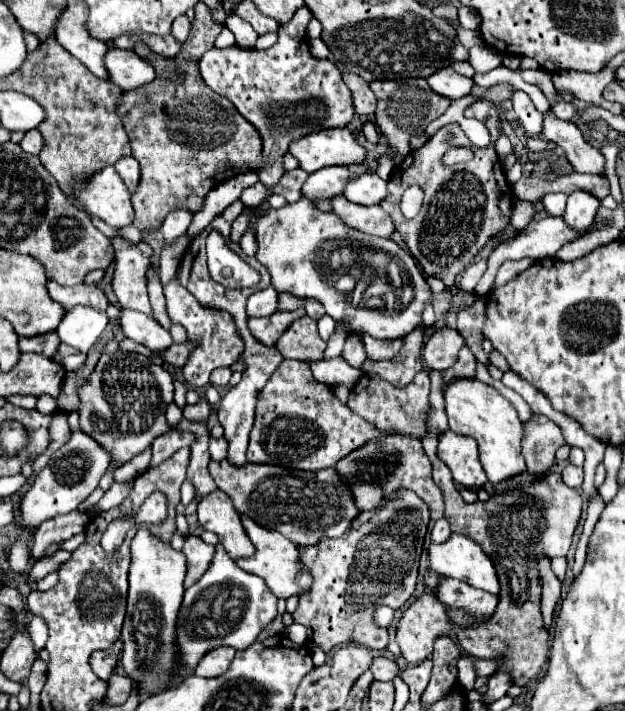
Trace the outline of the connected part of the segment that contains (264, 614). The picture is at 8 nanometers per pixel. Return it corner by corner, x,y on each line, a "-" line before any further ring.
217,546
213,564
201,576
197,584
185,590
185,598
177,616
177,648
181,658
177,658
177,678
173,682
183,682
185,676
193,674
197,662
219,646
229,646
235,650
249,648
259,632
271,624
277,616
277,598
265,586
259,576
241,570
221,546

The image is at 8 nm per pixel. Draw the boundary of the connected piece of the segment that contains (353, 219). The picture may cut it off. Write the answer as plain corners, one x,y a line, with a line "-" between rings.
335,196
331,200
331,204
333,204
335,214
351,228
357,228
365,234
379,236
379,238
391,238
395,232
393,220
377,204
361,206
361,204
353,204
353,202
345,200
343,196

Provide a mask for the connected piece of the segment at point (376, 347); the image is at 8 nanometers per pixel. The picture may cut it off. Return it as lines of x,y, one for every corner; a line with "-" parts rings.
365,336
363,338
363,344
365,344
365,352
367,352
367,358
369,360
389,360
393,358
401,346
403,346
403,340
375,340
371,336

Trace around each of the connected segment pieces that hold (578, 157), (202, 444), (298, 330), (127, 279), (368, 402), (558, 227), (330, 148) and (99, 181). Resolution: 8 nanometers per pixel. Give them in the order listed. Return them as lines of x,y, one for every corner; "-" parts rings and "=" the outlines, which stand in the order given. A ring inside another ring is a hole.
549,112
543,122
543,136
565,150
575,172
605,174
605,158
597,148
583,140
581,130
573,122
559,120
=
181,420
177,430
187,430
187,432
193,432
197,434
197,445
191,447
191,456
187,467
186,477
195,484
197,488
197,494
203,496
203,494
211,494
217,486
207,470
207,464
209,464
209,450
207,450
207,444
209,444
209,432
207,432
207,424
195,424
195,422
189,422
189,420
=
303,316
289,326
289,330
277,340
275,348
285,354
285,358
317,362
323,360
327,344
317,334
317,322
309,316
=
121,238
113,240
113,248
115,248
113,290
117,294
121,308
139,310
139,312
151,316
145,272
151,266
149,258
151,258
153,250
145,242
131,244
=
421,372
413,378
411,384
401,386
401,388
385,382
383,378
377,378
377,374
363,374
359,378
359,382
353,386
347,406
355,414
373,422
379,430
397,432
397,434
413,436
413,438
423,438
425,436
425,418
427,418
427,408
429,408
429,374
=
547,216
547,218
537,220
537,222
531,222
525,230
519,232
519,236
517,236
513,242
503,242
501,246
497,246
497,248
493,250
493,254
491,254
489,260
487,260
487,270
485,270
483,278
479,280
479,284
477,284
477,296
485,296
485,294
493,288
497,270
499,270
499,266
501,266
505,260
513,260
513,258
533,258
533,260
555,258
555,252
557,252
561,246
565,246
567,242
577,240
579,236
583,236
583,234
587,234
587,232
599,228
599,226
601,226
601,224
593,222
587,230
573,230
573,228
569,228
569,226
563,222
563,218
553,218
553,216
=
349,128
321,130
293,142
289,152
297,158
299,168
315,172
325,166
359,166
365,162
365,148
353,138
=
113,166
97,172
89,182
85,182
85,186
81,182
73,198
113,228
125,228
133,222
131,194

